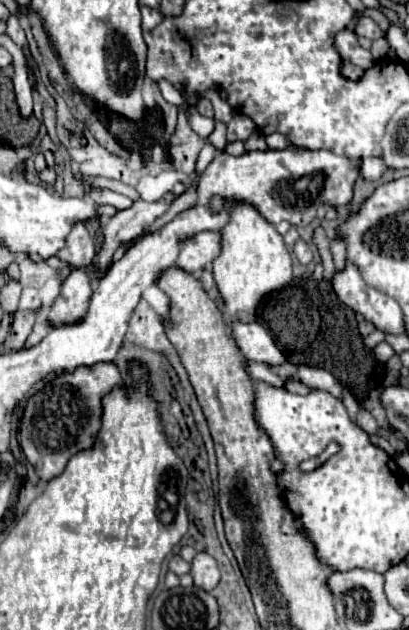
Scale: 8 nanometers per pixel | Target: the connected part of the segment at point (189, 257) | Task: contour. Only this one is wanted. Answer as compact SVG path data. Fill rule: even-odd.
M205 231L197 233L197 237L191 237L185 241L181 249L181 257L175 261L177 267L193 273L201 271L207 265L211 265L221 253L221 233L219 231Z

